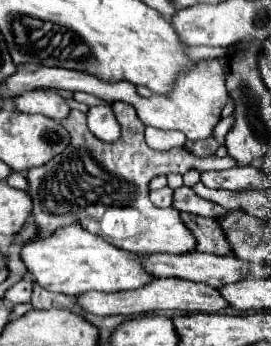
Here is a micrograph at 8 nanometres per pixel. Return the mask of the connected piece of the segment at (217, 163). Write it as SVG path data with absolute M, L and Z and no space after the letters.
M113 102L113 112L119 123L122 123L122 135L120 140L106 144L100 142L98 138L94 138L86 126L86 114L72 110L70 116L66 120L62 120L62 126L70 132L72 140L70 146L66 148L66 152L58 154L54 160L50 160L44 166L38 168L30 168L28 170L28 194L34 202L34 210L32 216L38 224L40 234L52 236L58 228L70 226L70 224L80 224L84 230L102 236L106 242L134 252L134 254L186 254L192 252L196 248L196 238L194 234L184 226L180 212L178 210L160 210L156 208L150 198L148 198L148 182L158 176L158 174L170 174L170 172L178 172L178 174L186 174L188 170L198 170L198 172L210 172L210 170L226 170L226 168L234 168L234 160L230 160L230 156L226 158L216 158L216 156L204 156L198 158L194 154L190 154L186 148L174 148L168 152L156 152L152 150L146 142L144 142L144 124L138 118L136 110L132 104L126 102Z

